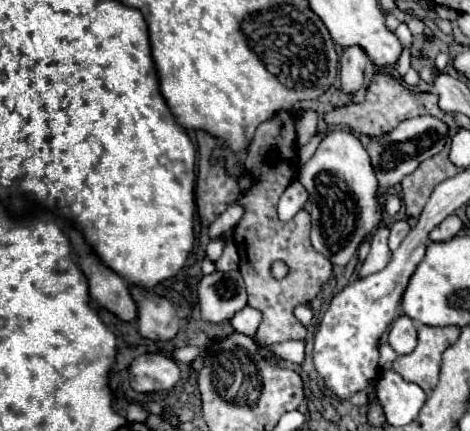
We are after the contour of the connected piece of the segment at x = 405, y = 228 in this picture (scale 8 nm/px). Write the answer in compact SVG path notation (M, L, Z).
M396 221L396 223L392 225L392 229L390 229L390 249L392 249L392 251L398 249L398 245L400 245L402 239L408 235L408 231L410 231L410 225L408 225L406 221Z

